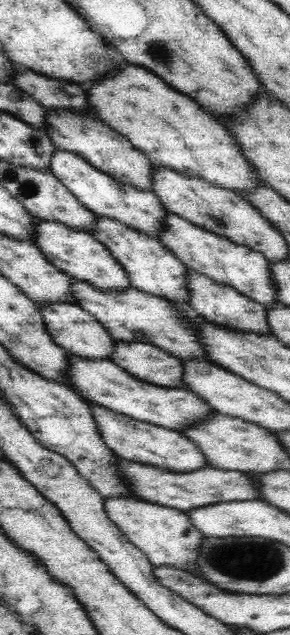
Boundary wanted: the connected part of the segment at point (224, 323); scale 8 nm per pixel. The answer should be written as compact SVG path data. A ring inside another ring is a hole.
M190 272L187 284L189 285L192 309L196 310L196 313L202 316L206 322L210 322L218 328L262 336L274 336L269 328L267 308L264 305L244 296L227 284L217 284L205 275L198 273Z

